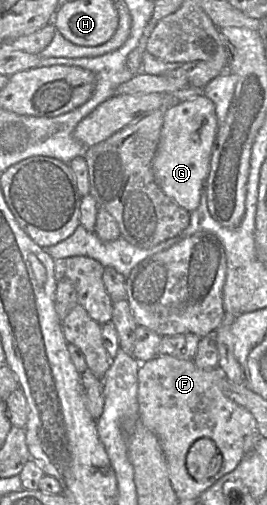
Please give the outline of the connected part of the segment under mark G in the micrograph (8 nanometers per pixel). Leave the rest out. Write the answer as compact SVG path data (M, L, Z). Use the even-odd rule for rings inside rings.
M205 96L180 102L165 113L152 170L163 193L189 213L200 204L219 127L215 105Z

